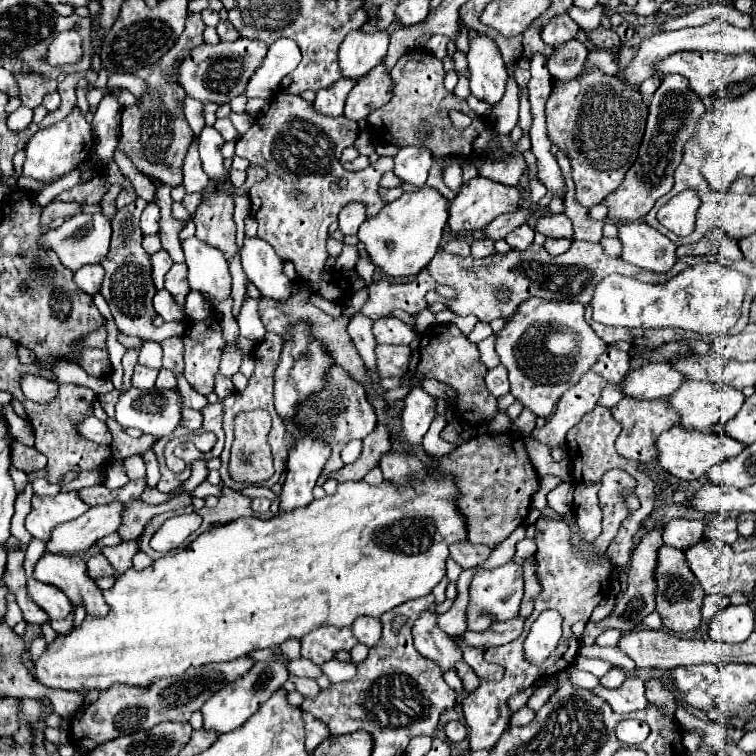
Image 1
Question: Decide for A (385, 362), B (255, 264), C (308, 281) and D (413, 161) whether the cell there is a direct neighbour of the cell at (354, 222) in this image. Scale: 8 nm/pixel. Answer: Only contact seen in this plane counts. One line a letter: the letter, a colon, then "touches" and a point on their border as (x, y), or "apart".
A: apart
B: apart
C: touches (352, 202)
D: apart

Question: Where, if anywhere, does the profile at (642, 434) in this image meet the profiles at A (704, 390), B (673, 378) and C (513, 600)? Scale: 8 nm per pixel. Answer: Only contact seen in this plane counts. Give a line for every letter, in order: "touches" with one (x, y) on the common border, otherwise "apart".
A: touches (675, 408)
B: touches (644, 399)
C: apart

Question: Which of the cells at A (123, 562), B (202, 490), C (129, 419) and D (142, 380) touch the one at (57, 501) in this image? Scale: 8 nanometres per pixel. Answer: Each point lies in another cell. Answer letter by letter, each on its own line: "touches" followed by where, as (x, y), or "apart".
A: apart
B: apart
C: apart
D: apart

